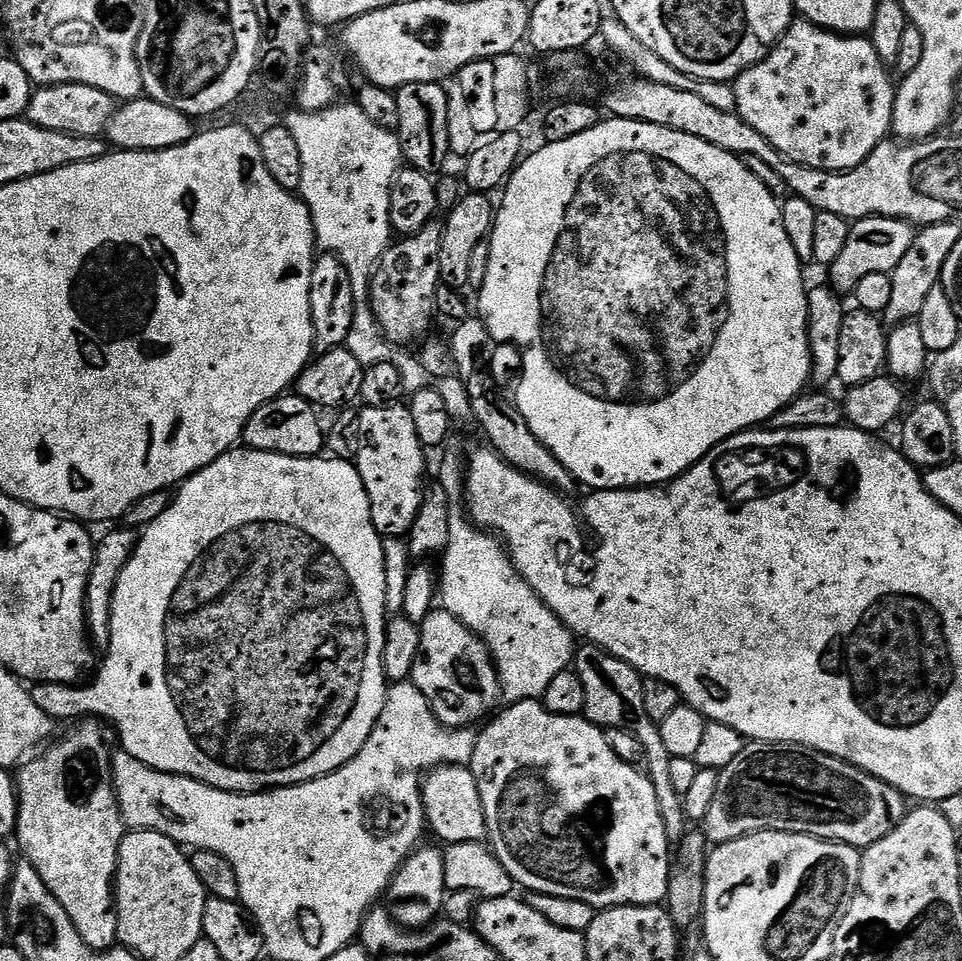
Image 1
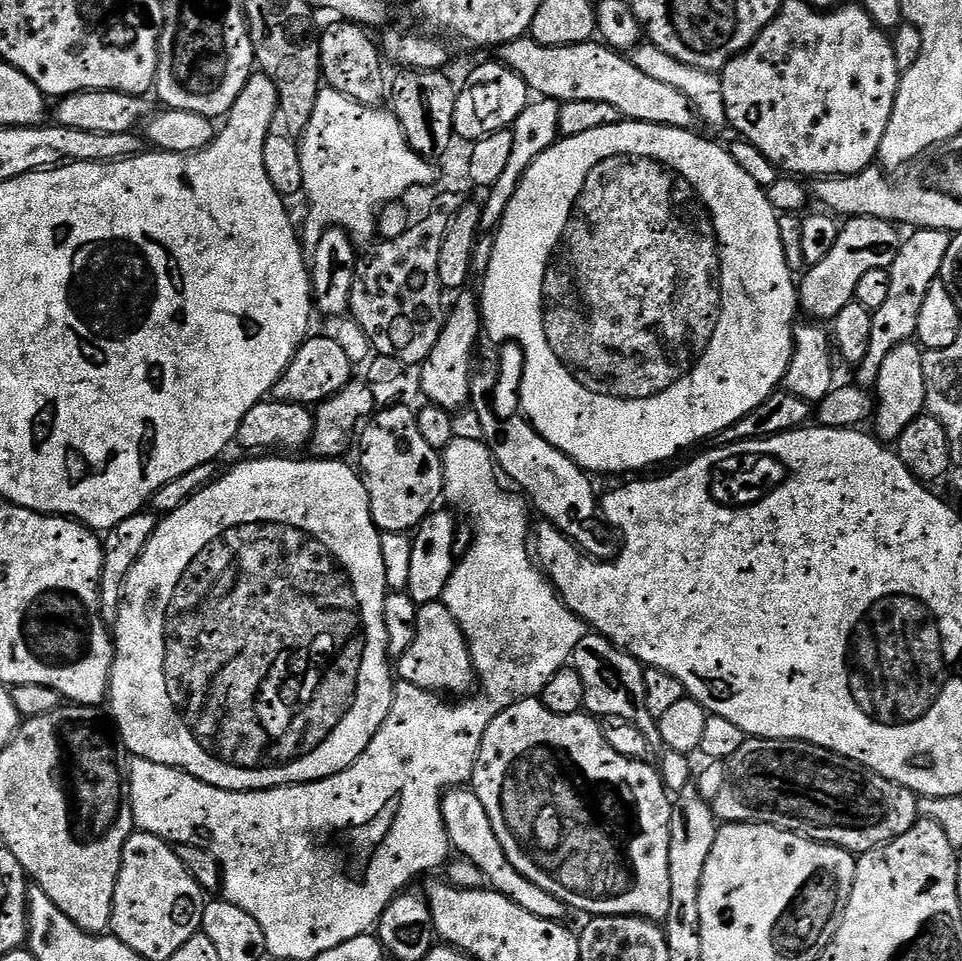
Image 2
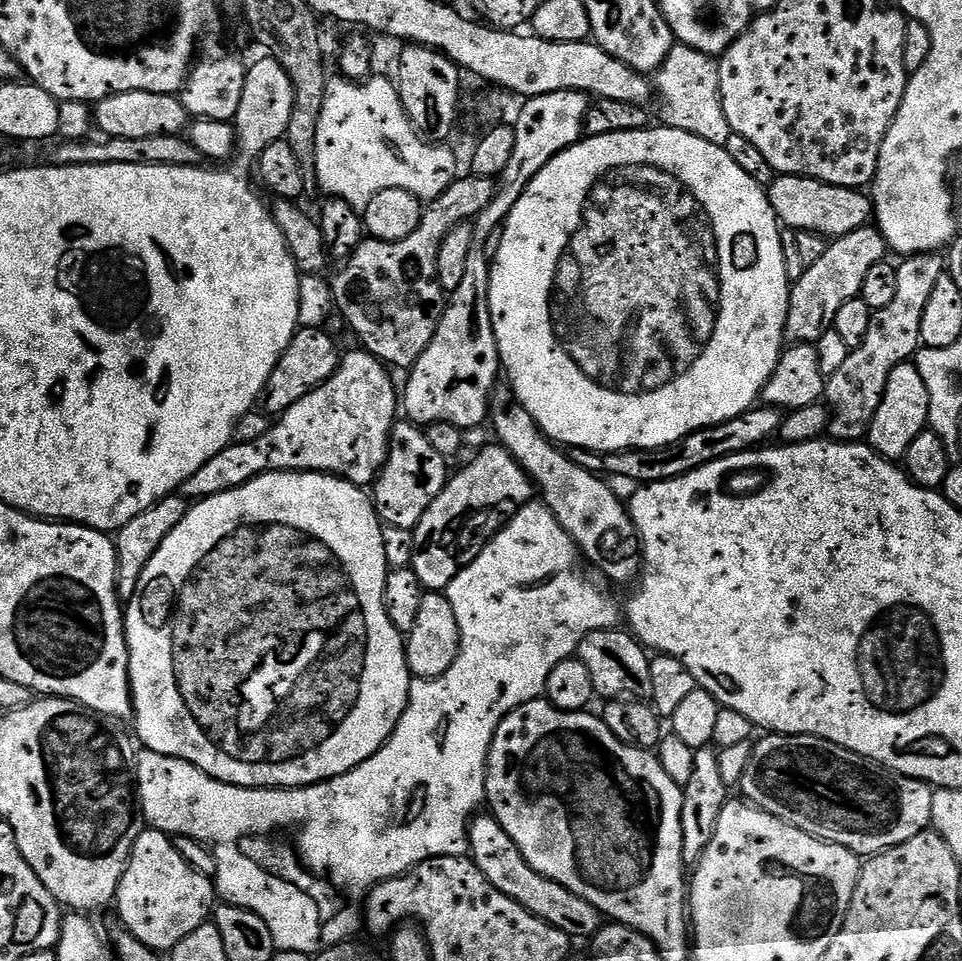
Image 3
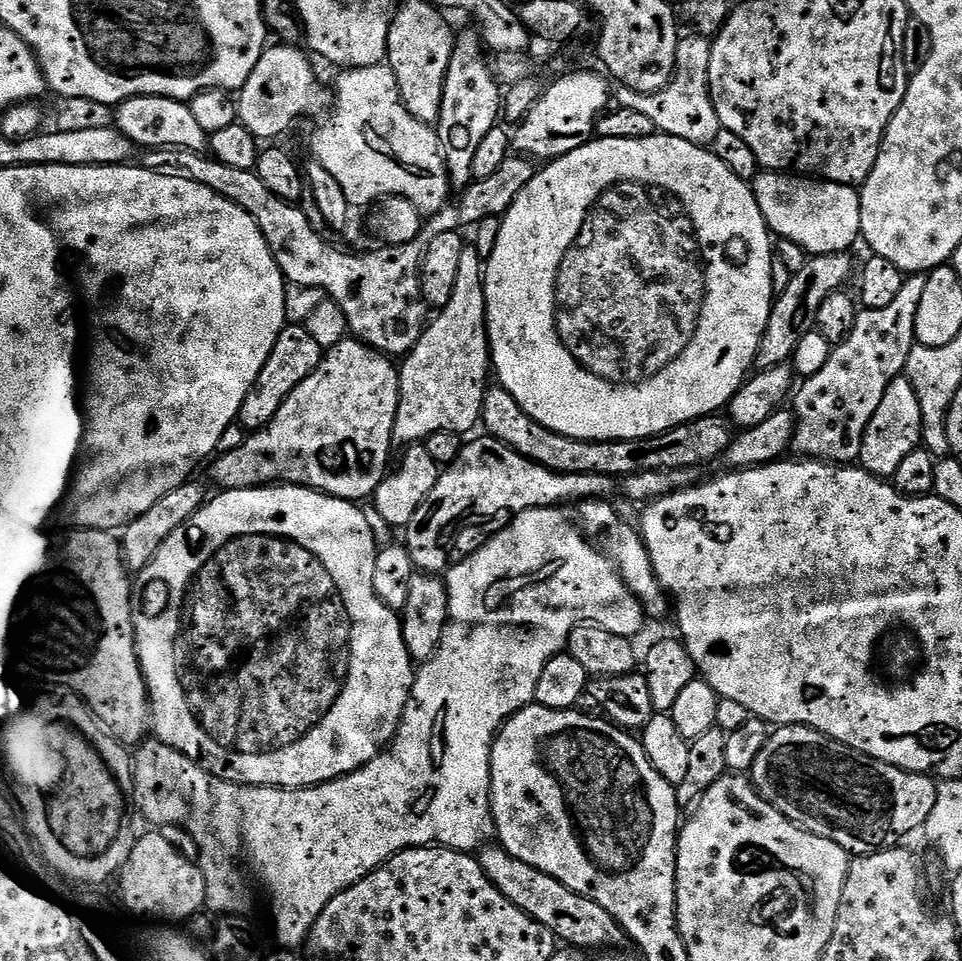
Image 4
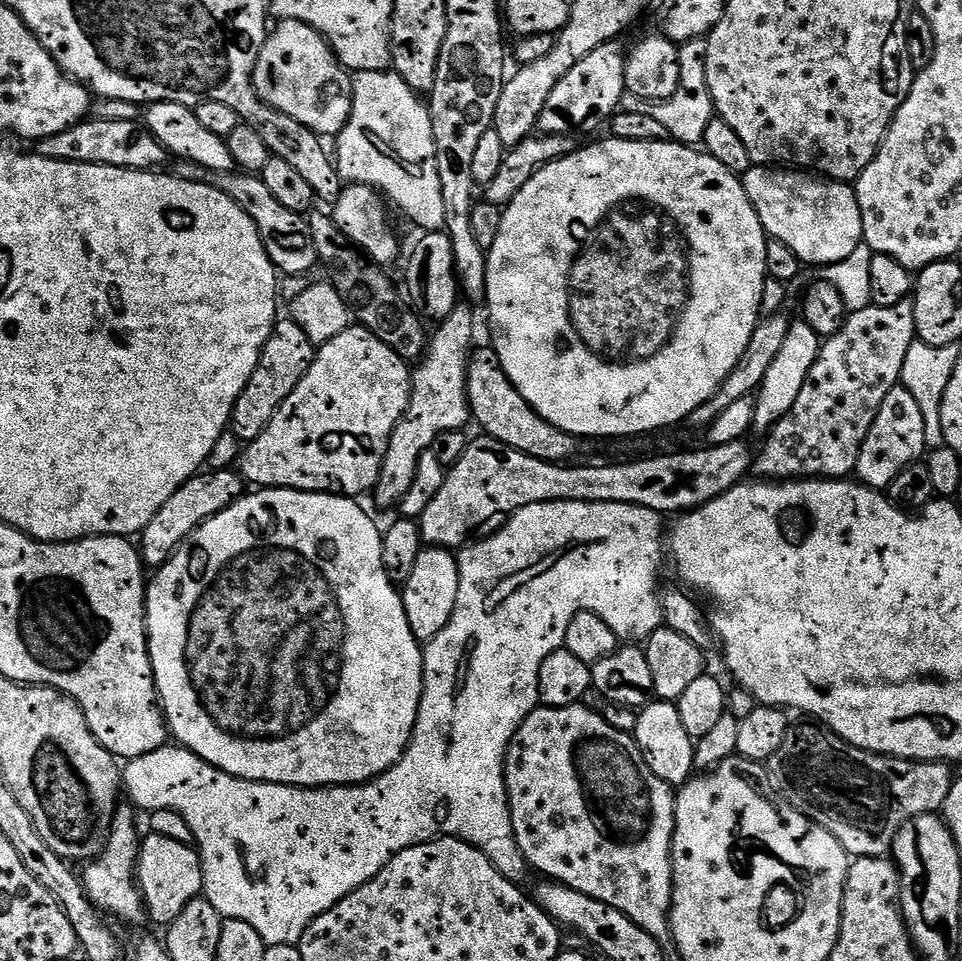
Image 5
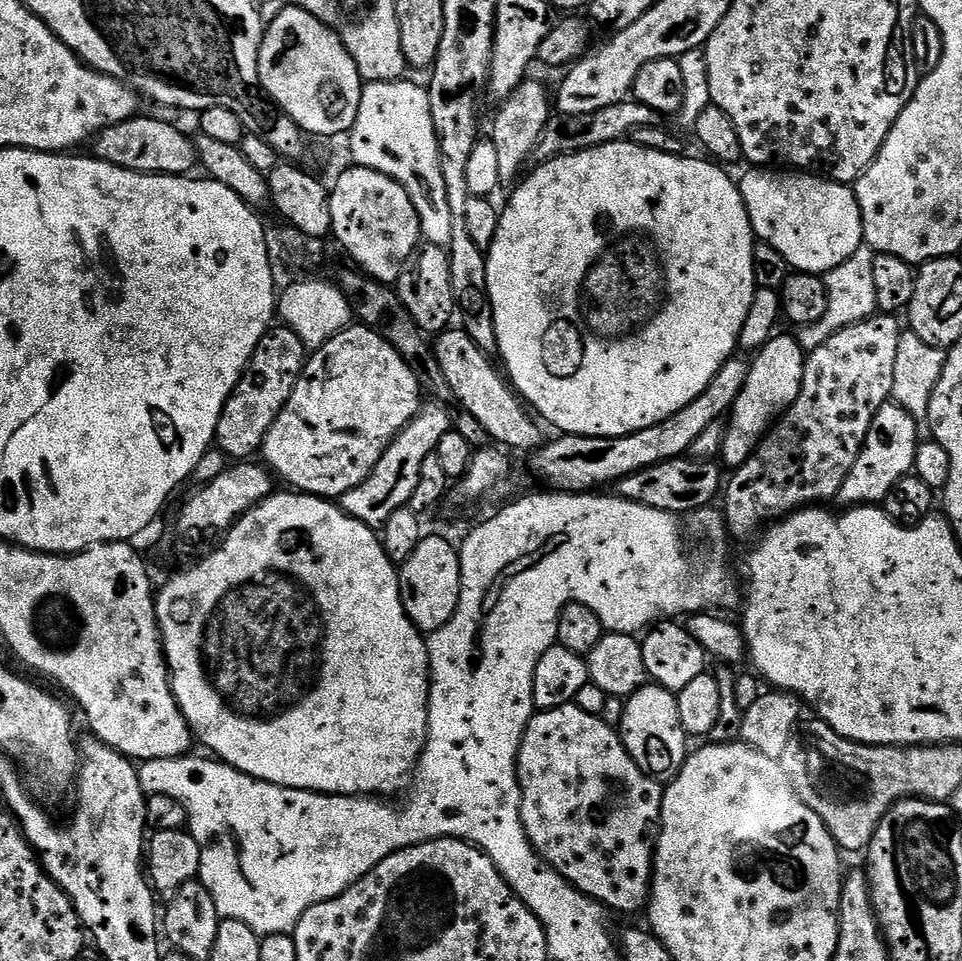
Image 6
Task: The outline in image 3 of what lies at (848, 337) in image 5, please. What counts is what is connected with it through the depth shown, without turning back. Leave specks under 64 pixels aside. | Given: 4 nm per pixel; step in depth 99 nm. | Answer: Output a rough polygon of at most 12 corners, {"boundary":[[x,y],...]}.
{"boundary":[[946,260],[896,264],[898,290],[824,385],[827,435],[860,442],[890,370],[921,348]]}

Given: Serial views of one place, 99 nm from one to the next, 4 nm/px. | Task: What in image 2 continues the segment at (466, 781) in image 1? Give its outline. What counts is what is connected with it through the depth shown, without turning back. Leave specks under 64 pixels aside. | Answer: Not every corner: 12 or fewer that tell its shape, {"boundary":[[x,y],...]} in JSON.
{"boundary":[[471,787],[445,795],[448,842],[495,891],[538,918],[566,905],[510,864]]}

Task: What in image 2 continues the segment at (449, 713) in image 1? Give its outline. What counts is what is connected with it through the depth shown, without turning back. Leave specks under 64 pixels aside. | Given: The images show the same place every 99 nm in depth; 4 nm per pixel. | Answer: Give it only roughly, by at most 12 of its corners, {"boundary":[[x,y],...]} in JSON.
{"boundary":[[443,602],[419,605],[398,676],[456,698],[473,691],[468,639]]}

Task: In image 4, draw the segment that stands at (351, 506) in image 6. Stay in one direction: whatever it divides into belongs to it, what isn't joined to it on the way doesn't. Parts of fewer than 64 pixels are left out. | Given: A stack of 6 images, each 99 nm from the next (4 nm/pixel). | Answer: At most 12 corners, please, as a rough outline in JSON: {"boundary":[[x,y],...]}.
{"boundary":[[484,260],[399,365],[393,441],[468,434],[490,387]]}

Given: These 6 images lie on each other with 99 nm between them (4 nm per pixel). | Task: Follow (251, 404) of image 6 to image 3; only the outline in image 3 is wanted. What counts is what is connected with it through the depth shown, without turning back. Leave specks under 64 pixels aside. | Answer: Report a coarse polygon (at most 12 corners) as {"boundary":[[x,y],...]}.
{"boundary":[[300,328],[258,404],[279,418],[322,386],[341,349],[321,328]]}

